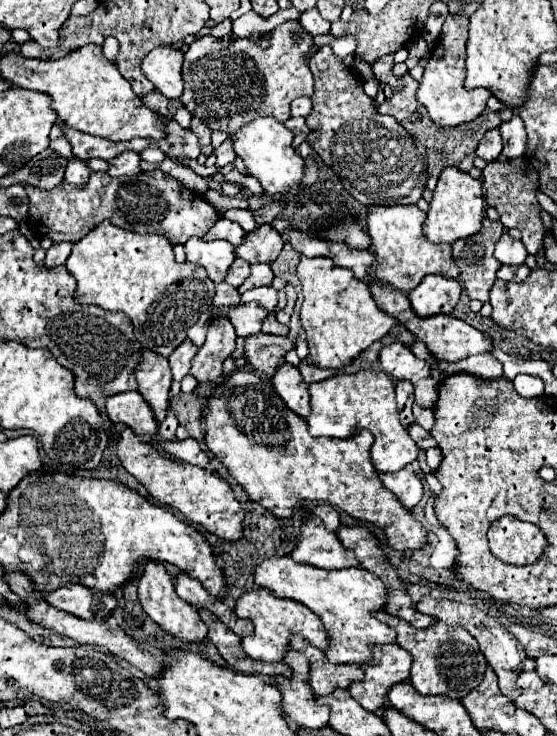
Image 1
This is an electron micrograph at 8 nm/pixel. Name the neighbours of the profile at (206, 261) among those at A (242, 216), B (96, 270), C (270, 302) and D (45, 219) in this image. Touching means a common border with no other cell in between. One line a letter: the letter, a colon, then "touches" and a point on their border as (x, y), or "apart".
A: apart
B: touches (204, 269)
C: apart
D: touches (192, 237)

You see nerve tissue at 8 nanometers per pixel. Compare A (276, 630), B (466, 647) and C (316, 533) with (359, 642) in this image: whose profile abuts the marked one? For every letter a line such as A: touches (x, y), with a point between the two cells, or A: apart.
A: touches (304, 605)
B: touches (395, 634)
C: touches (320, 567)

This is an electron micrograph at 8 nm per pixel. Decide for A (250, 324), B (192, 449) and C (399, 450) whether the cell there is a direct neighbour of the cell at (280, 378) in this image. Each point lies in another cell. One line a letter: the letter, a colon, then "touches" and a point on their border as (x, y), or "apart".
A: apart
B: apart
C: touches (309, 401)

